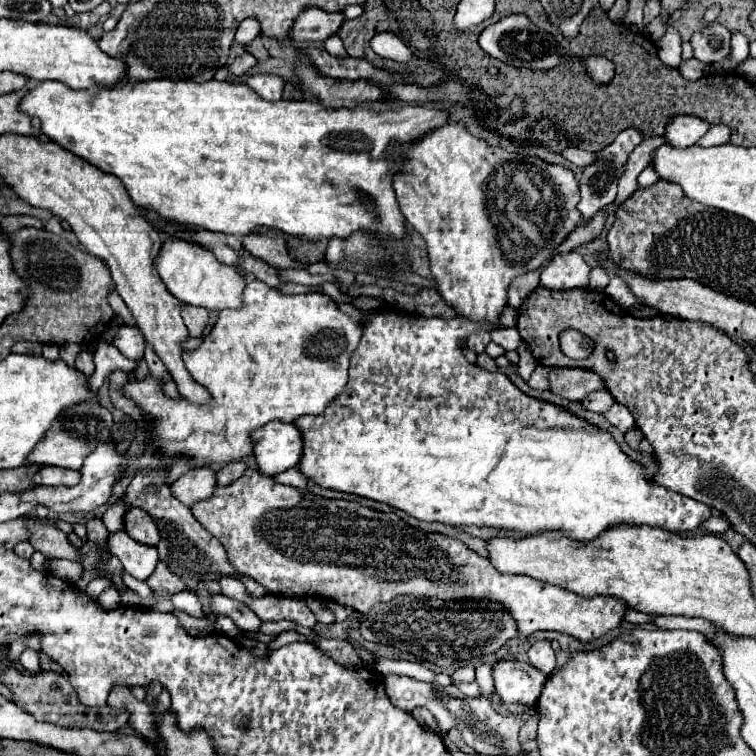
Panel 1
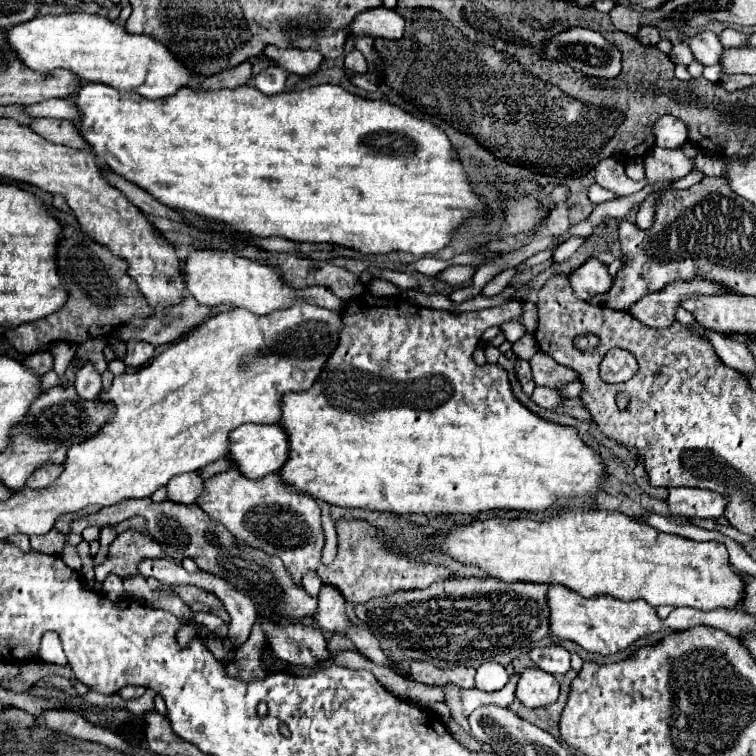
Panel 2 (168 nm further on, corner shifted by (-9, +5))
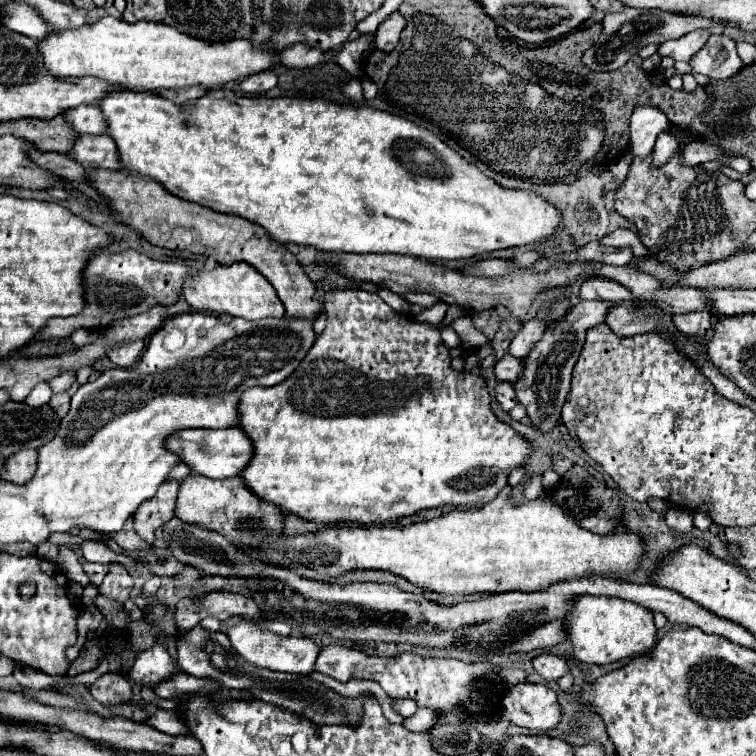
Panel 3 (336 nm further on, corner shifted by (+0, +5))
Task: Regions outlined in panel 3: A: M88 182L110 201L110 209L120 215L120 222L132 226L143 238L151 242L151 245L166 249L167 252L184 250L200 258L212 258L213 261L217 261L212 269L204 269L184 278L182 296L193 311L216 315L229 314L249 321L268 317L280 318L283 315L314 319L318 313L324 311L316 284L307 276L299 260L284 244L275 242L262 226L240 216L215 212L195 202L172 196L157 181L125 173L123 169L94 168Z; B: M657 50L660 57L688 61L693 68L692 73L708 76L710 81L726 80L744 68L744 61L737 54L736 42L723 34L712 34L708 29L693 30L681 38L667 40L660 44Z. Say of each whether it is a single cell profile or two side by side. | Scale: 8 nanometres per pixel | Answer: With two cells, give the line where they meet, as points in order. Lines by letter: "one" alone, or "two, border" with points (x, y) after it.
A: two, border (217, 263), (227, 264), (242, 260), (254, 267), (276, 292), (284, 307), (285, 314)
B: two, border (711, 33), (702, 46), (687, 60)

